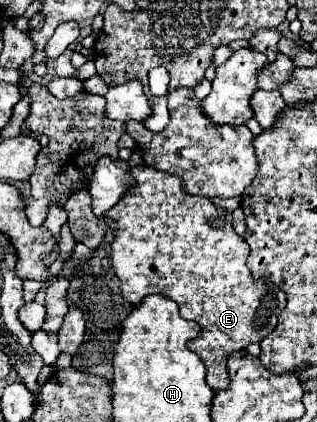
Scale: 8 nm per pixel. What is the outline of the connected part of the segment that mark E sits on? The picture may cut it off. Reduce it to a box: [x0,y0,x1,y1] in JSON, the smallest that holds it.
[106,165,286,391]

